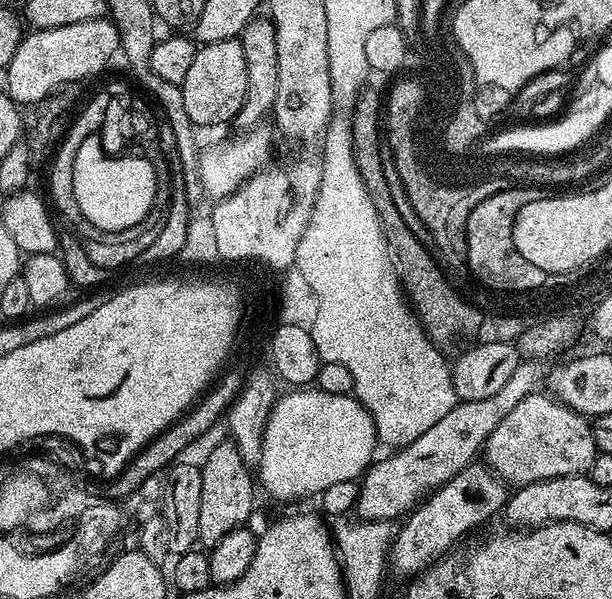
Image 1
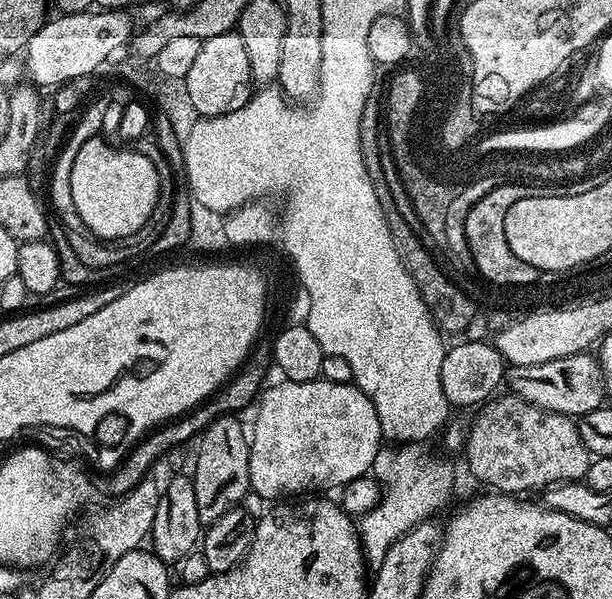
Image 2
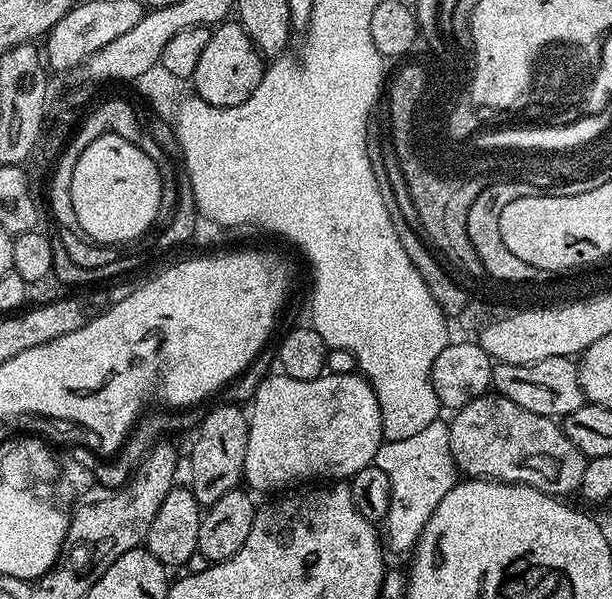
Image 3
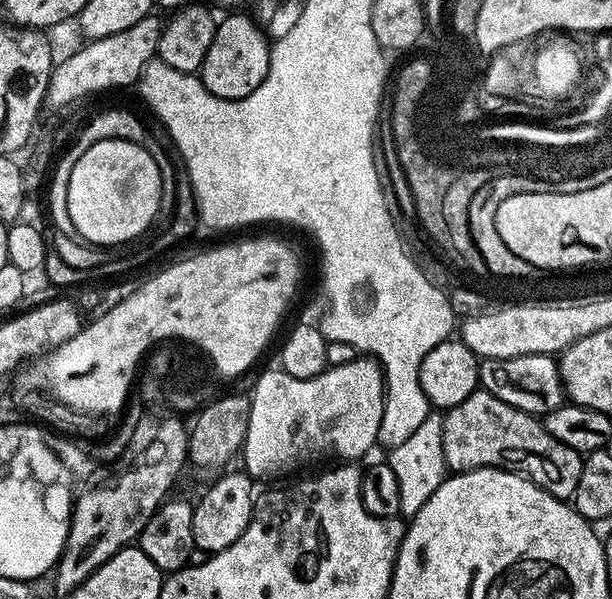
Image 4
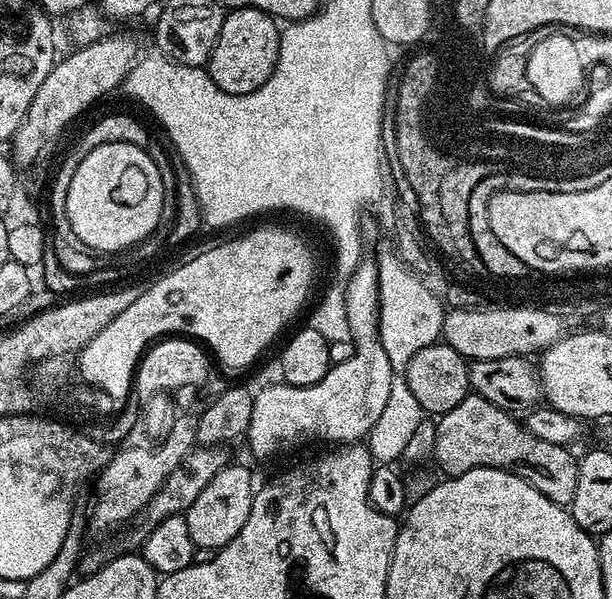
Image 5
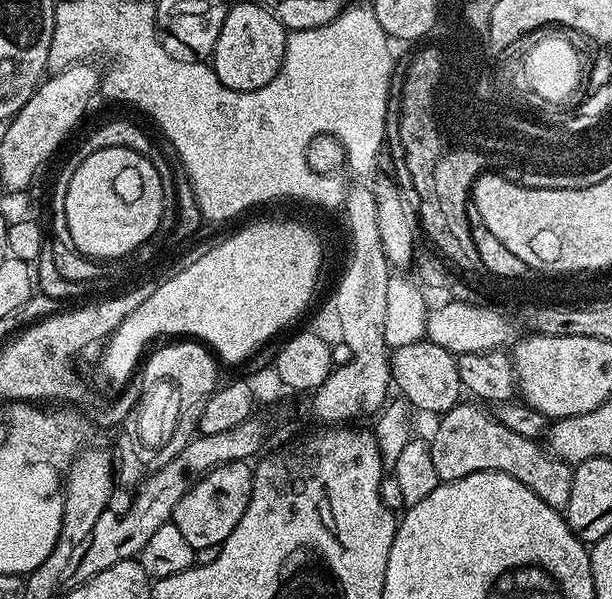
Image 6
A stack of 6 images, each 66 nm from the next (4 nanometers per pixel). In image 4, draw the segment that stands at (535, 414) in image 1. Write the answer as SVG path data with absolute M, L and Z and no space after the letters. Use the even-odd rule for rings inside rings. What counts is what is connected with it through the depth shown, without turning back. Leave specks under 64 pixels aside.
M477 390L470 398L443 413L442 451L447 467L453 473L475 468L501 468L534 482L560 500L575 497L578 478L582 478L584 456L562 446L546 430L543 419L506 406L494 394Z

